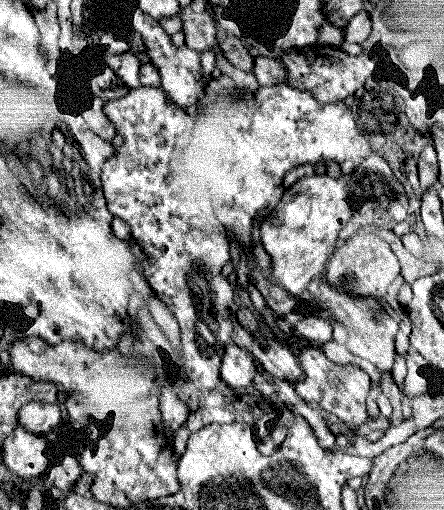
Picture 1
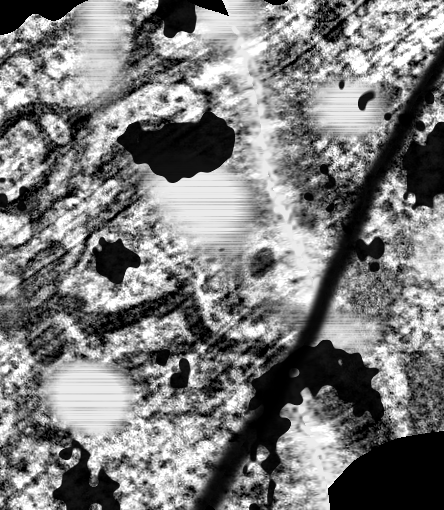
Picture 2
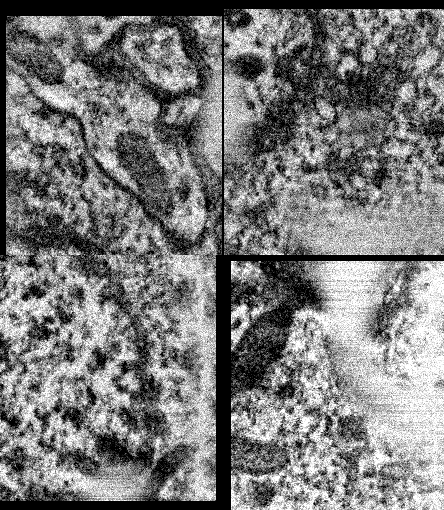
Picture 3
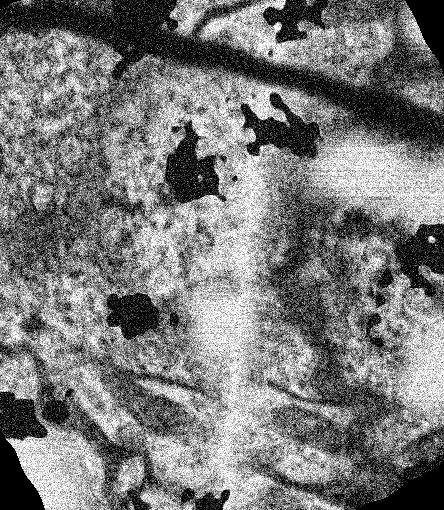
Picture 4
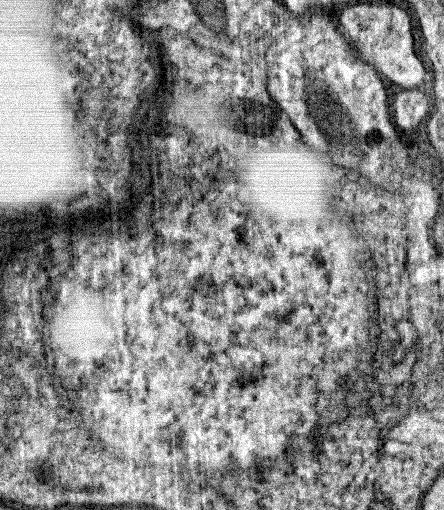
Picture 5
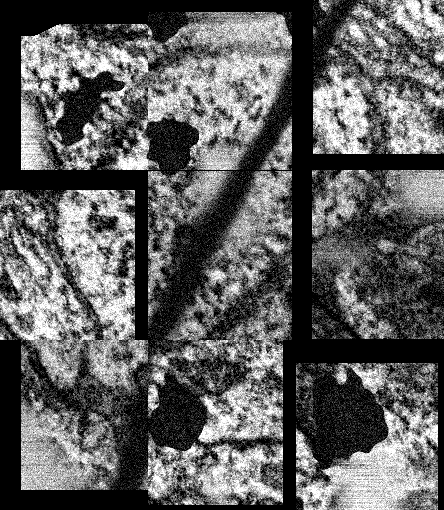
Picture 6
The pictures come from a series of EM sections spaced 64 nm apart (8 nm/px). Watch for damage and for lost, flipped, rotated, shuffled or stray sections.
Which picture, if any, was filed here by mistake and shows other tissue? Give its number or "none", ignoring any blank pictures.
1

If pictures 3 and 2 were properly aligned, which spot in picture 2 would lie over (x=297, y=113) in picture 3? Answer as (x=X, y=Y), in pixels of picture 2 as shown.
(x=343, y=158)

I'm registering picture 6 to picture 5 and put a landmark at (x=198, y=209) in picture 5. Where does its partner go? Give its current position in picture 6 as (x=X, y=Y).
(x=221, y=278)

